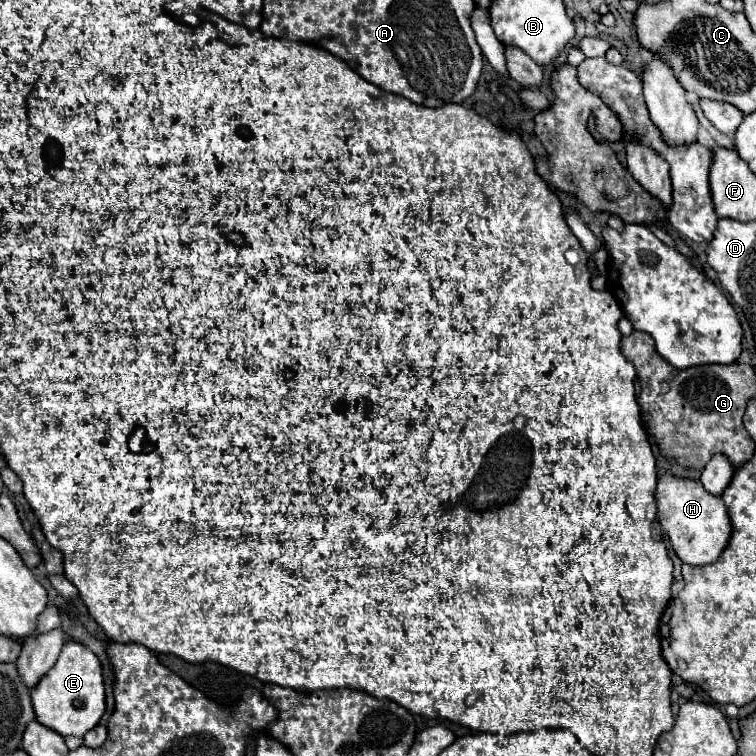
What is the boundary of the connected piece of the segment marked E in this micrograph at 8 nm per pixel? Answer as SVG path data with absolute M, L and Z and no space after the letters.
M75 640L65 642L55 666L41 678L35 692L31 692L31 702L41 724L49 726L61 736L85 736L99 724L107 708L99 658L87 646Z

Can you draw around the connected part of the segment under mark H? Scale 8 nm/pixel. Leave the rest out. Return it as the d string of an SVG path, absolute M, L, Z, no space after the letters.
M663 474L655 488L657 500L657 522L669 536L669 542L677 558L685 564L705 566L715 562L731 540L731 520L721 496L709 494L699 478L681 478L673 474Z

